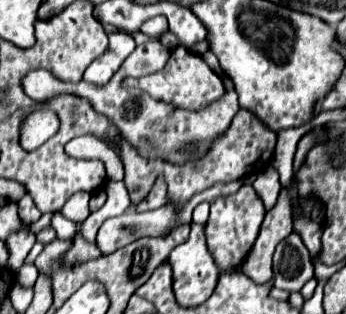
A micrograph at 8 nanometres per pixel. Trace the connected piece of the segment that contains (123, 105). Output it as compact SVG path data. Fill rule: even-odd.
M148 41L148 43L138 45L126 57L124 65L120 65L118 73L110 79L110 83L106 87L94 87L86 81L78 81L78 83L64 81L62 83L52 73L40 69L40 71L32 71L30 75L26 75L24 89L26 89L26 95L32 97L36 103L46 103L48 99L52 99L60 93L72 93L72 95L88 99L98 113L104 113L120 129L122 137L136 151L140 151L140 155L144 159L162 159L162 161L168 161L174 165L184 165L188 161L192 163L192 161L202 159L208 153L208 149L212 147L212 141L228 131L234 115L238 113L238 95L234 91L228 91L224 97L210 103L206 109L192 113L192 111L176 109L176 107L162 103L162 101L154 101L144 91L120 87L122 79L154 73L164 67L164 61L166 61L166 57L164 57L162 45L158 41Z

